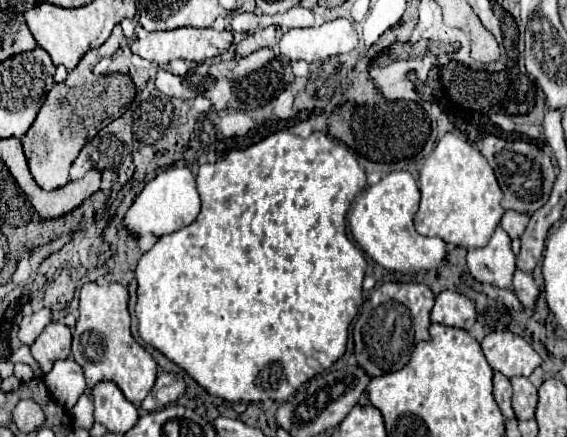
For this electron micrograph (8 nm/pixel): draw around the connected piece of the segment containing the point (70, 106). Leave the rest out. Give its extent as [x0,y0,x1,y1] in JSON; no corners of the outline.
[21,25,135,191]

